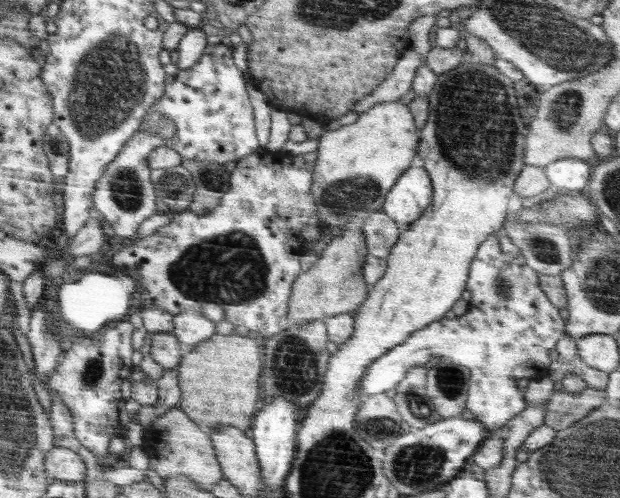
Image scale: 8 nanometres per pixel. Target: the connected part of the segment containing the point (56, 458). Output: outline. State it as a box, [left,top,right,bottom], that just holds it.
[45,447,87,482]

